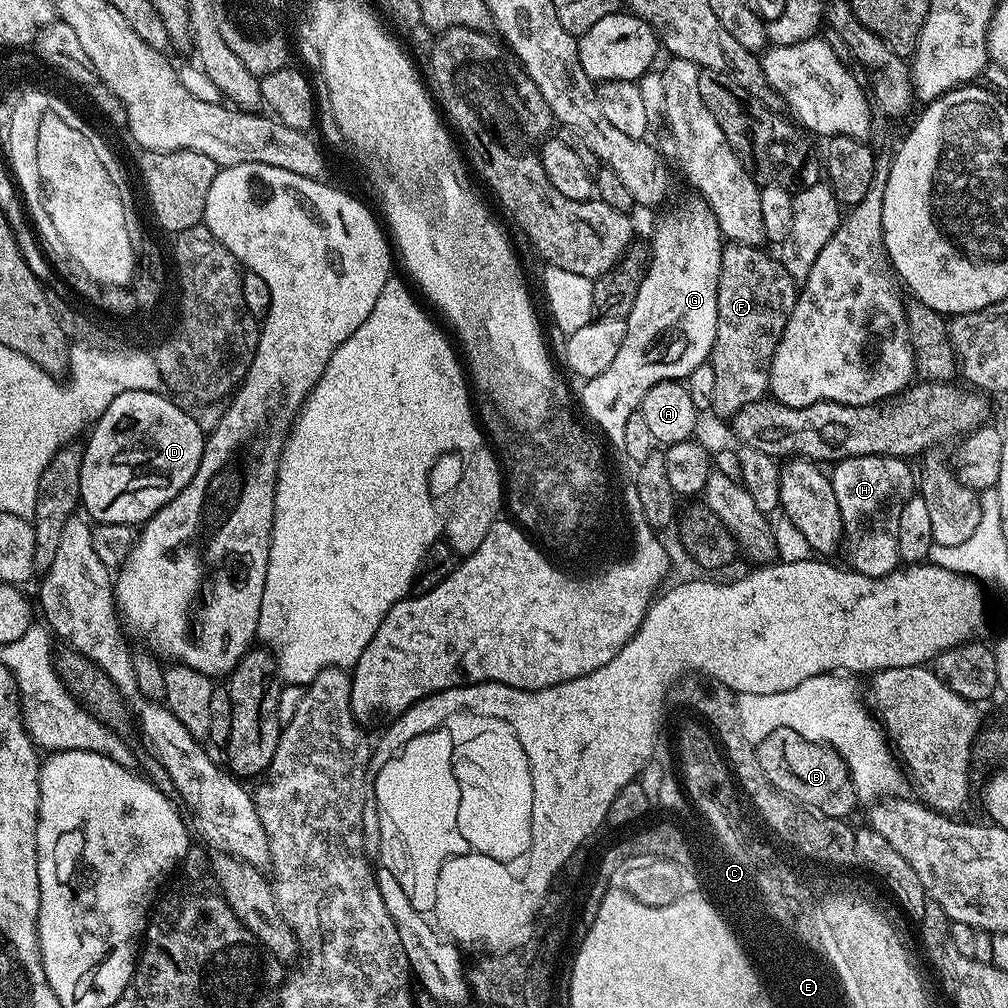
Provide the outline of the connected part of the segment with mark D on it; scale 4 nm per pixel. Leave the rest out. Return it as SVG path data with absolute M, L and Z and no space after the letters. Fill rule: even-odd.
M130 390L128 393L118 394L118 396L106 406L105 412L91 425L90 431L92 430L92 433L89 434L88 441L82 444L83 456L81 458L79 503L82 505L82 508L85 508L83 511L87 513L95 523L122 523L131 526L143 525L144 521L150 519L159 508L166 506L166 502L170 502L175 498L190 482L190 478L194 478L194 474L198 470L200 459L204 453L204 441L206 439L205 429L200 429L199 422L196 421L186 409L179 408L174 401L167 400L164 395L165 393L163 391L147 392L146 390Z

